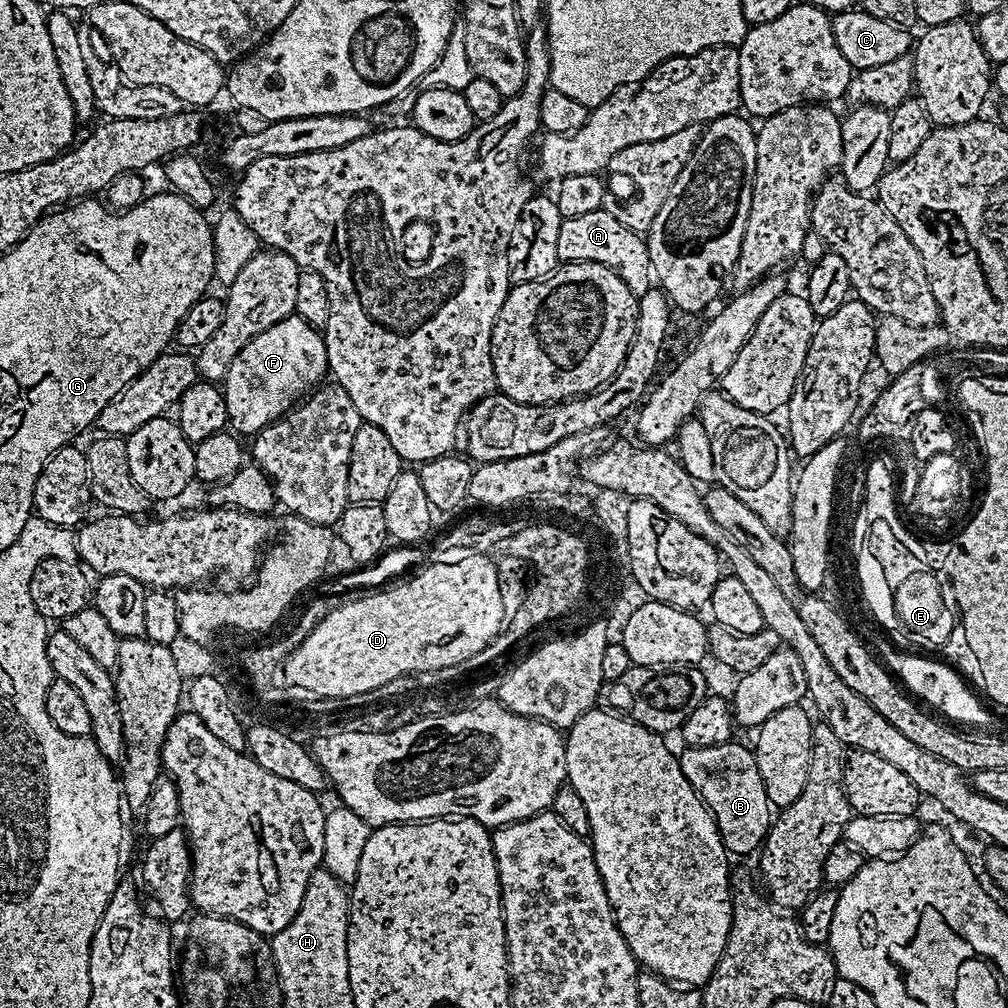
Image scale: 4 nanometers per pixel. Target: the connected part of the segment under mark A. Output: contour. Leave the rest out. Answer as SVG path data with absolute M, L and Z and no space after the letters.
M608 211L582 214L569 220L561 219L558 230L558 258L561 262L598 262L614 270L614 274L618 274L618 278L622 278L622 282L626 282L626 286L630 286L630 290L638 298L646 294L646 290L654 284L654 273L645 237L622 226L622 222L618 222L616 212Z

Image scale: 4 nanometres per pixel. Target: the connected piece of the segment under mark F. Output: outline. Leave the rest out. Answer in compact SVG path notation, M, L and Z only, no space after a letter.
M297 314L282 318L282 322L274 322L270 330L262 330L262 334L250 338L250 342L246 342L242 350L238 350L234 362L230 364L230 370L224 376L222 391L226 398L229 425L240 434L262 431L266 425L287 416L297 402L303 401L325 379L323 376L326 376L327 372L326 346L319 327Z

